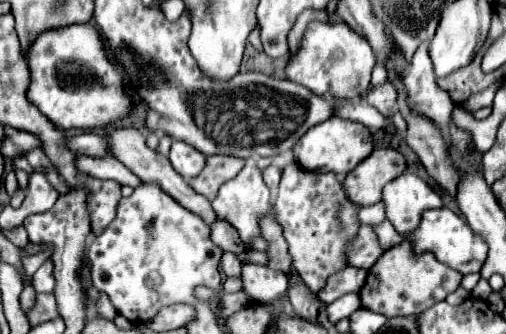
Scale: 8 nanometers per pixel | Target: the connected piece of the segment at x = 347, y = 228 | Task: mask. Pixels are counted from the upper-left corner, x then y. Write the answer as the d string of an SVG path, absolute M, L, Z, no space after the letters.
M292 160L284 170L282 170L282 180L278 188L278 196L274 202L276 210L276 222L282 226L282 236L288 242L288 254L292 258L292 268L298 272L298 276L308 284L312 292L318 292L326 286L328 278L348 266L348 244L358 236L360 230L360 218L354 202L348 200L346 190L342 186L342 180L334 172L306 172L300 168L296 160Z

